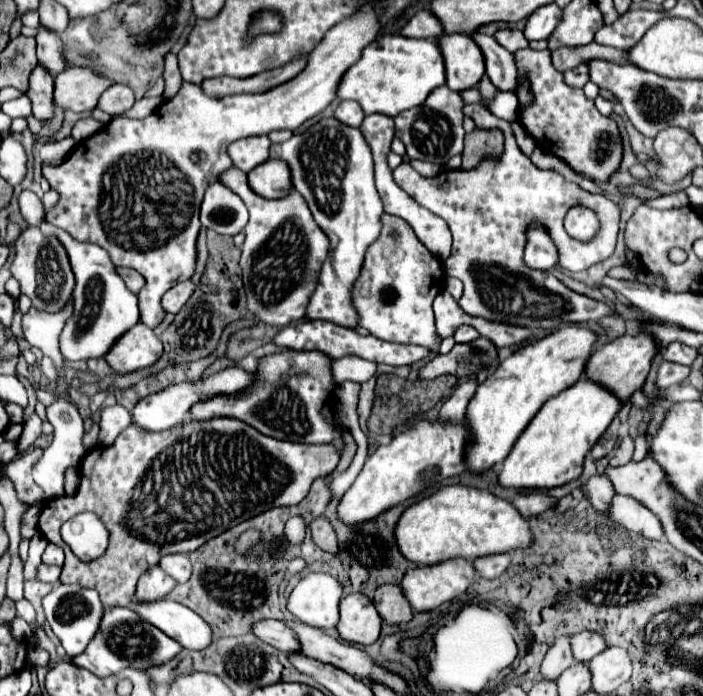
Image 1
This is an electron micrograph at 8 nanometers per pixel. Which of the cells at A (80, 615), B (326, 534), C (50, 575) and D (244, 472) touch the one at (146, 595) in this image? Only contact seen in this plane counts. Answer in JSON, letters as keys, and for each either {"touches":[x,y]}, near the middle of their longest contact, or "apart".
{"A":"apart","B":"apart","C":"apart","D":{"touches":[139,579]}}

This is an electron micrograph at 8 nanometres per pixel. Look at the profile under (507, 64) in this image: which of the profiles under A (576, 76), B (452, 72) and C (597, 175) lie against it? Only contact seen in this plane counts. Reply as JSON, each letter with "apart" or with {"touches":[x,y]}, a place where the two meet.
{"A":"apart","B":{"touches":[481,52]},"C":{"touches":[516,72]}}

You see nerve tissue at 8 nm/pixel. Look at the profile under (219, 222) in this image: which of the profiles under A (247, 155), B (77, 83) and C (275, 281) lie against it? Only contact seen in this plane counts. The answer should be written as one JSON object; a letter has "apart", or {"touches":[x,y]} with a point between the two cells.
{"A":"apart","B":"apart","C":{"touches":[239,198]}}

